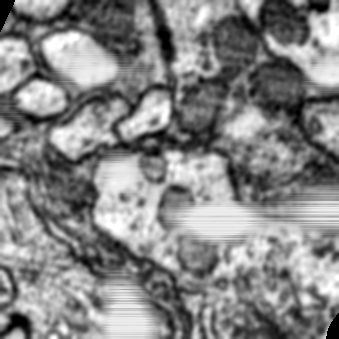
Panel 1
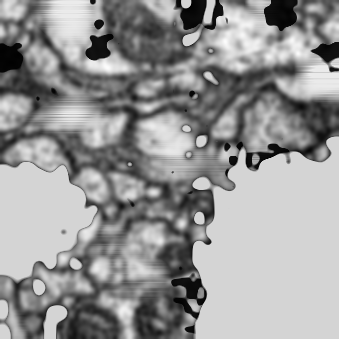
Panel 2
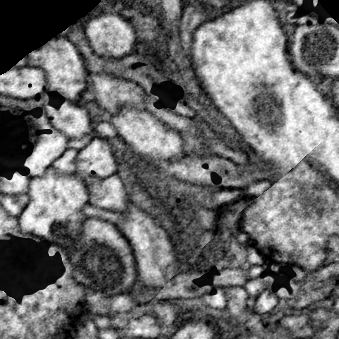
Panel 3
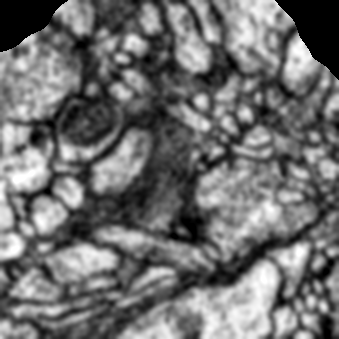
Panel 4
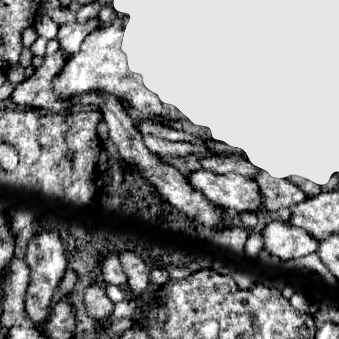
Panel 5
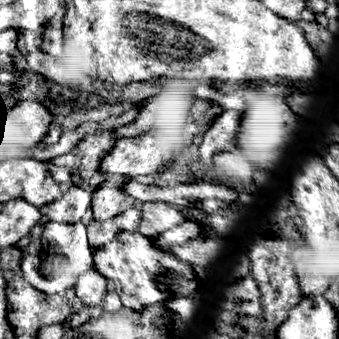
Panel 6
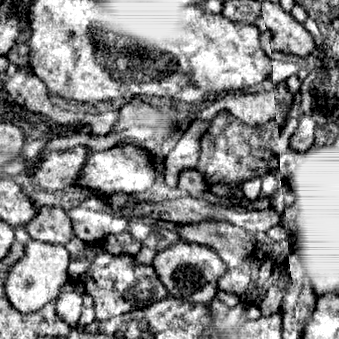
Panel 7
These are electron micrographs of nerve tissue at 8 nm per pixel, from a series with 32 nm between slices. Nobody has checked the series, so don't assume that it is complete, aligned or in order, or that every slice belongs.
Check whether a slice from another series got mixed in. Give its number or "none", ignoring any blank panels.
1

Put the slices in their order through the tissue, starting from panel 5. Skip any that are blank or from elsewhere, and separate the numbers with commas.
5, 4, 3, 6, 7, 2

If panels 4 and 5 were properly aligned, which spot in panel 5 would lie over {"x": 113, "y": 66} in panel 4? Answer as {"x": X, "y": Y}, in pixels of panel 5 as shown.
{"x": 123, "y": 288}

